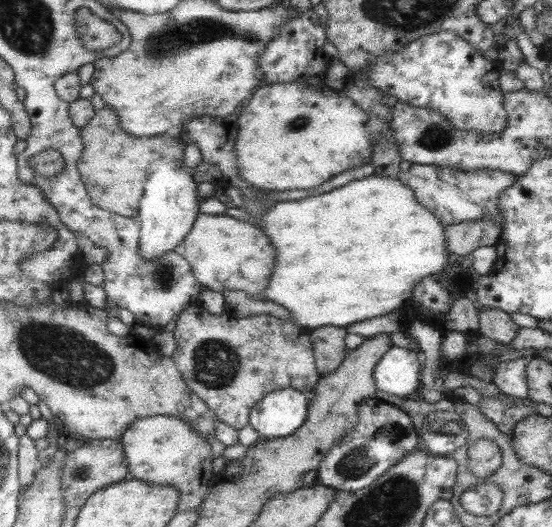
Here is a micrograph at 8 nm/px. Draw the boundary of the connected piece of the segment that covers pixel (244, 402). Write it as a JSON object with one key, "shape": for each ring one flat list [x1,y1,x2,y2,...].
{"shape":[[198,304,183,311,176,322,174,331,177,348,172,359,183,373,185,384,204,400,218,418,237,431,249,424,249,414,270,392,282,388,299,389,310,394,317,386,321,375,315,364,314,348,309,331,302,330,291,320,281,320,271,315,253,315,237,318,230,311,210,314]]}

